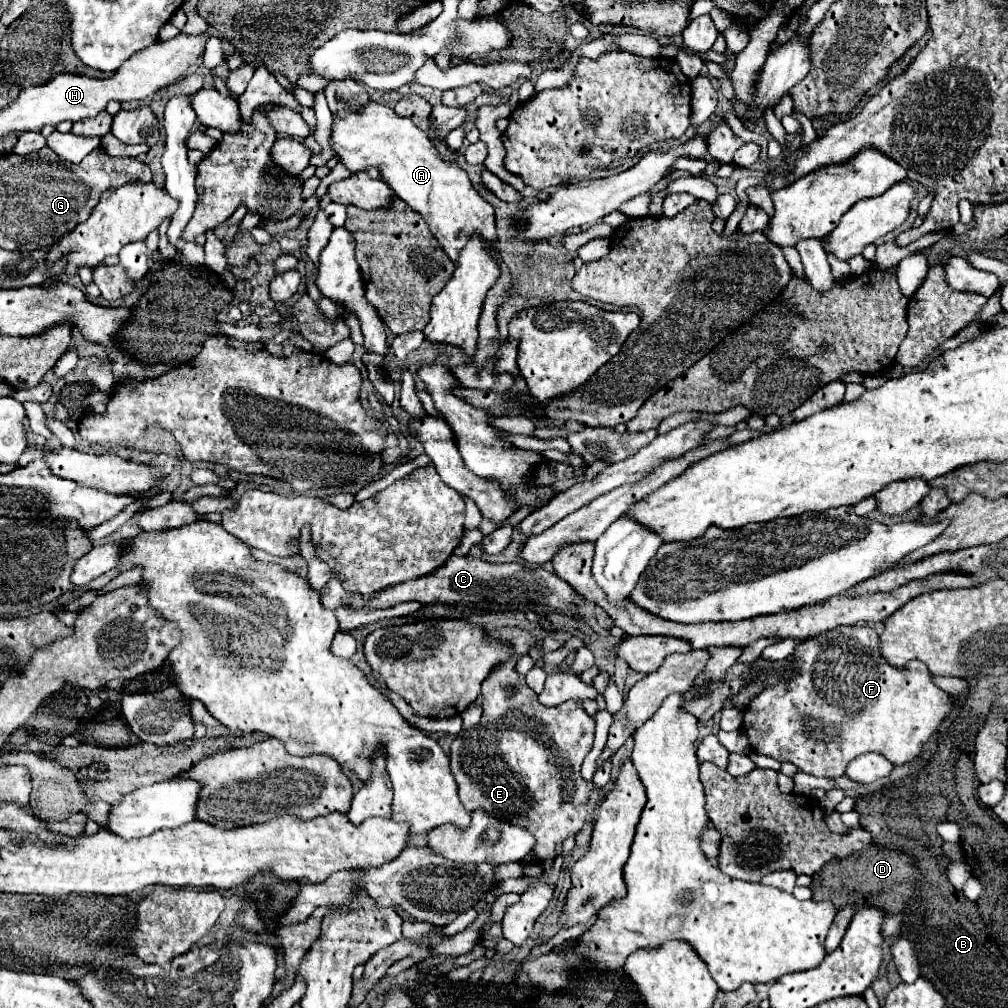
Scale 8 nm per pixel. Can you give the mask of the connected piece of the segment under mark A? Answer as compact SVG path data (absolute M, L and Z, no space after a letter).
M368 101L358 111L348 111L346 117L332 119L330 143L352 173L376 167L388 187L426 219L430 231L438 237L454 263L474 231L480 231L480 235L494 243L494 249L498 251L492 205L478 195L464 169L450 165L440 157L430 137L420 131L412 119L396 115L388 105Z

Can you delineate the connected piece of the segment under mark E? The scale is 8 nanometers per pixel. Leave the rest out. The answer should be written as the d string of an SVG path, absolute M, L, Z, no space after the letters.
M516 659L506 661L484 681L482 719L478 725L456 735L450 745L450 761L464 809L468 813L482 809L490 817L530 831L536 837L536 845L530 851L528 863L540 865L548 859L556 859L558 843L564 843L568 837L576 837L582 831L584 823L594 819L594 811L604 797L604 789L594 787L594 783L582 779L580 775L582 761L592 749L592 717L580 705L540 705L536 693L526 685L524 677L514 671L514 665Z

